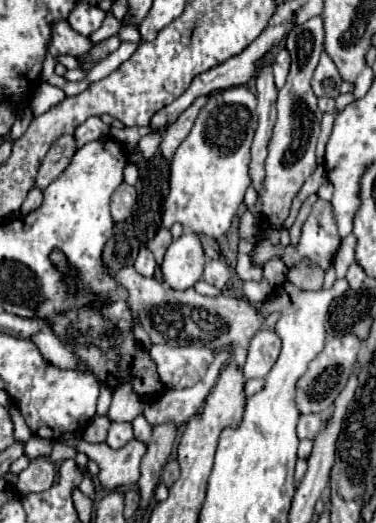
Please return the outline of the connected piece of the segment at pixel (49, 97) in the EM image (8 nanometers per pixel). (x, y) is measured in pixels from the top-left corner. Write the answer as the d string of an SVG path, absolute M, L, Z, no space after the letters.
M41 85L39 89L33 91L31 95L31 109L33 109L33 115L41 115L43 111L49 111L55 103L63 101L65 99L65 91L59 89L59 87L45 87Z

